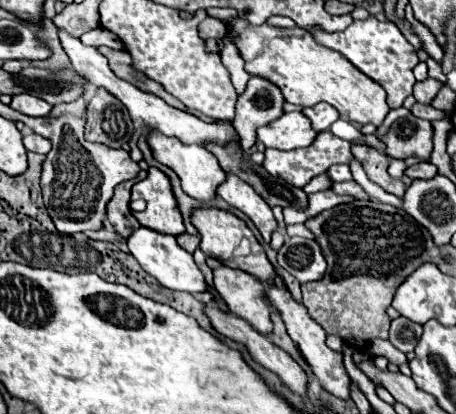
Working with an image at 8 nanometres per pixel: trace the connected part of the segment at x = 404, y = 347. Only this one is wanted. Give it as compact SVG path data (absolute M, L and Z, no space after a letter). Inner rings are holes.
M396 317L392 319L392 325L390 325L390 337L388 341L400 349L402 353L410 353L414 351L418 339L422 337L422 325L420 323L414 323L414 321L408 321L406 317Z

